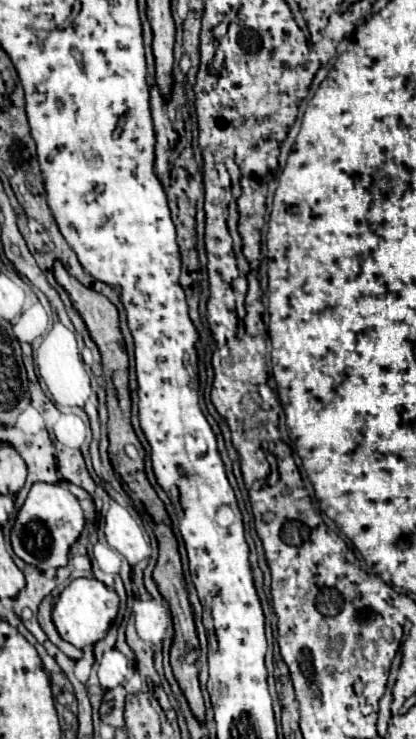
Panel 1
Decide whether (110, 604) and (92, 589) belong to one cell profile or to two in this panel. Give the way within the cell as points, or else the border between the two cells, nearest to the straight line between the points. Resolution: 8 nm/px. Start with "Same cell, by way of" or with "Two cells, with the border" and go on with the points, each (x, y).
Same cell, by way of (112, 602)

